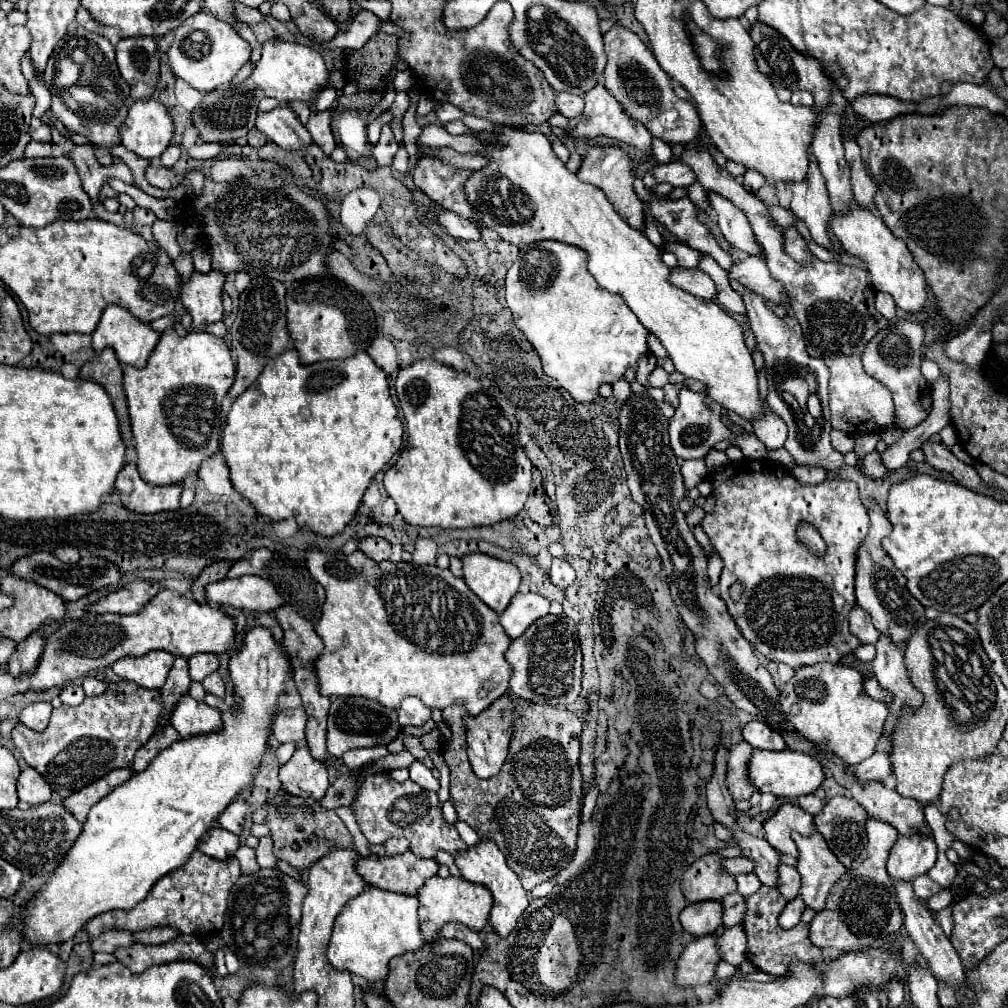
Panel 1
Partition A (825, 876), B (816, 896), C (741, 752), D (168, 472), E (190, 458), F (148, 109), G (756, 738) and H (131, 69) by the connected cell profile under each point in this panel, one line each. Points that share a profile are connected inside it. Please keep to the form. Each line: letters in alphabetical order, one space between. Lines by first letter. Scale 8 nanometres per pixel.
A B
C
D E
F
G
H

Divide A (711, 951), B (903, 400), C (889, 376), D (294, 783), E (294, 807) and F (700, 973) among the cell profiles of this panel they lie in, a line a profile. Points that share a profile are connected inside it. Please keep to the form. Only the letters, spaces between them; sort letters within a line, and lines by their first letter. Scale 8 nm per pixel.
A F
B C
D
E

